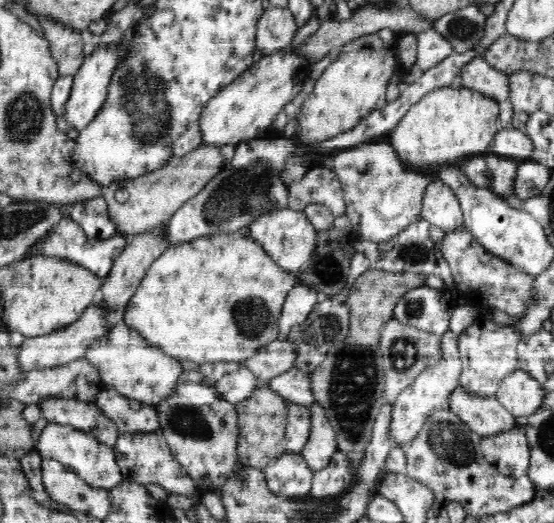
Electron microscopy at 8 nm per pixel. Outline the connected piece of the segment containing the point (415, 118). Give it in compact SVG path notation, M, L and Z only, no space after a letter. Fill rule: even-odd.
M459 85L433 89L412 105L387 137L404 163L431 176L434 167L458 166L465 159L489 153L500 129L498 105L499 102L479 90Z

